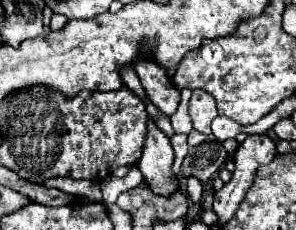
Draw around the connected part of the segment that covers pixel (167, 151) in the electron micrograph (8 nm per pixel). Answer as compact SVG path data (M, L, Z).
M149 116L143 156L137 166L141 168L143 178L151 184L151 190L155 194L169 196L179 188L179 182L175 182L173 174L169 172L171 164L173 164L173 148L169 144L169 138L159 130L155 120Z

